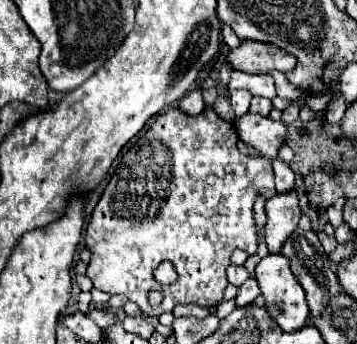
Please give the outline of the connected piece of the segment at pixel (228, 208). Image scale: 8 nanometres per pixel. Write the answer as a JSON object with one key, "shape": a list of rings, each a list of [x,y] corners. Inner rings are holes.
{"shape":[[[205,107],[205,111],[195,117],[181,109],[169,109],[153,121],[145,137],[123,155],[123,163],[93,209],[85,231],[85,245],[91,251],[87,277],[93,281],[95,289],[111,295],[127,295],[129,301],[133,301],[147,317],[159,317],[161,313],[171,311],[177,303],[195,303],[205,309],[217,307],[227,287],[225,271],[231,263],[231,253],[237,247],[249,255],[257,253],[253,203],[259,193],[265,197],[273,197],[277,193],[271,161],[239,153],[237,131],[231,123],[217,117],[211,107]],[[163,261],[175,265],[177,281],[173,285],[161,285],[153,279],[153,271]],[[153,289],[163,293],[163,303],[157,307],[151,307],[147,301],[147,295]]]}

